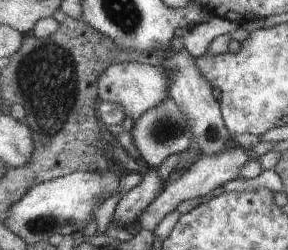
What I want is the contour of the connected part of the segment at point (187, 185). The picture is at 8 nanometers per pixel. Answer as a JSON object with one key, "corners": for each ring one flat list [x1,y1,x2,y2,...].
{"corners":[[237,145,226,148,224,152,220,154,206,154,197,162,194,162,186,171,184,176,180,176,176,179,175,183,165,187,163,192,158,198,148,207,148,210,141,216,141,224,144,229,154,232,168,214,172,214,174,210,179,210,180,205,187,200,194,200,202,198,202,196,208,196,212,190,216,190,218,186,225,186,231,180,236,180,239,177,240,171,243,169,244,164,251,158,246,154,244,147,238,147]]}

